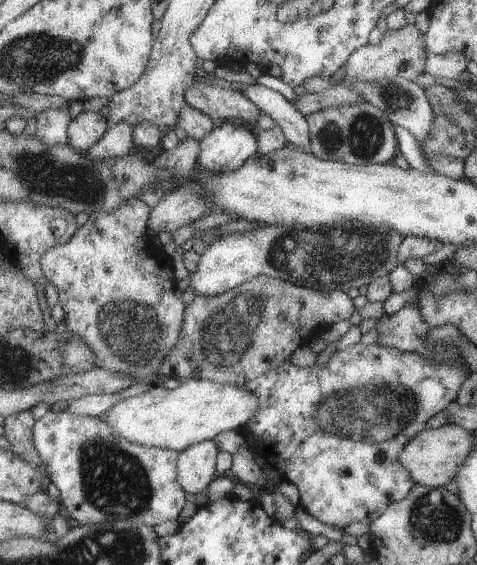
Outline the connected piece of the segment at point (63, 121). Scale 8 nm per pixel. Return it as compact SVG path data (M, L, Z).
M50 108L38 112L34 116L37 137L43 144L54 145L67 142L66 128L68 127L69 112L64 108Z

